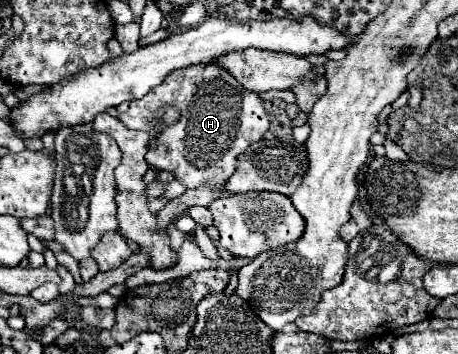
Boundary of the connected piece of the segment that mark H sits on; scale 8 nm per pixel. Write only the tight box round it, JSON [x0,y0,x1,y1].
[119,64,269,189]

